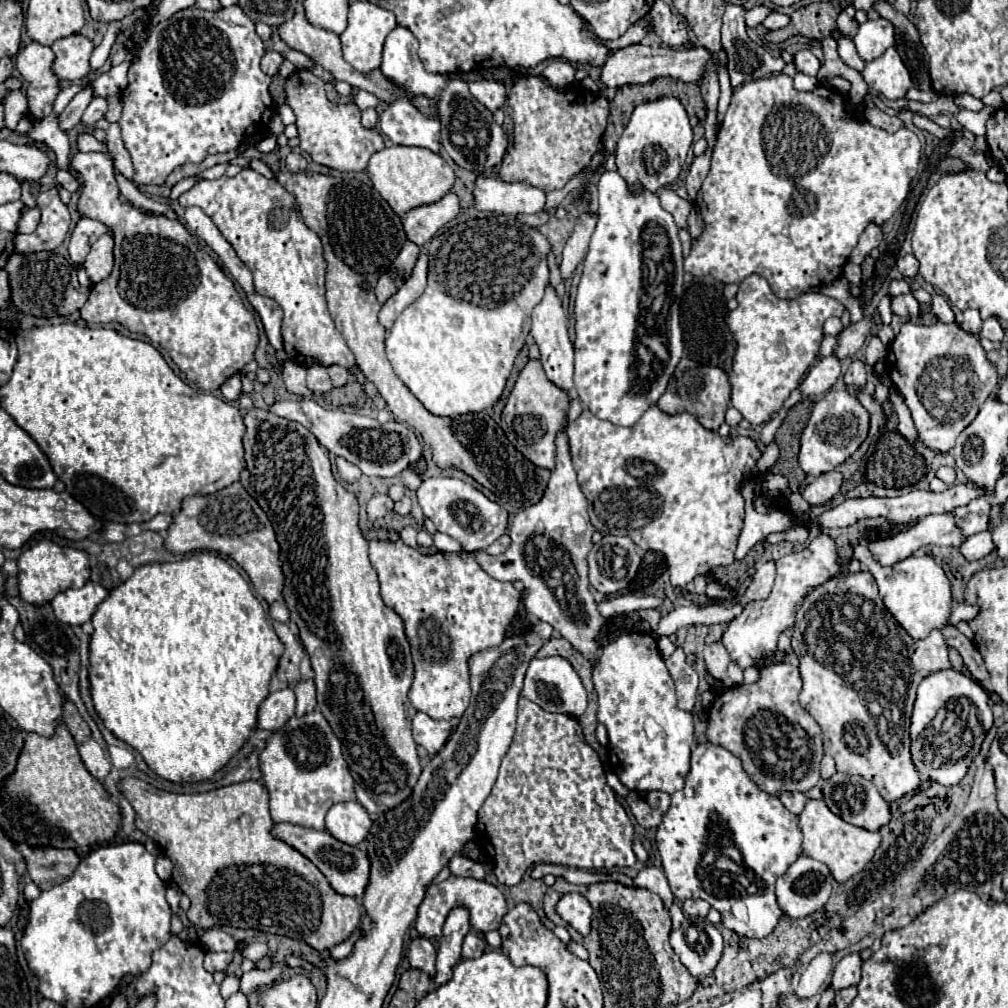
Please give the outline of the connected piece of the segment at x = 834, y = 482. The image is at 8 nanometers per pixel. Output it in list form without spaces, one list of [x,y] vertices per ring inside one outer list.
[[[827,472],[827,474],[821,474],[817,480],[813,480],[805,490],[803,490],[803,498],[811,504],[811,506],[817,506],[817,504],[825,504],[829,502],[833,496],[839,494],[839,488],[843,484],[843,474],[841,472]]]

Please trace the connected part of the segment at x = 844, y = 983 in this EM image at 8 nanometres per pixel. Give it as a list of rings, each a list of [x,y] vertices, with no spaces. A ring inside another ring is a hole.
[[[853,952],[853,954],[843,956],[839,960],[839,964],[835,966],[831,986],[835,990],[847,988],[847,986],[857,986],[857,982],[861,980],[861,964],[863,964],[863,960],[861,960],[859,952]]]

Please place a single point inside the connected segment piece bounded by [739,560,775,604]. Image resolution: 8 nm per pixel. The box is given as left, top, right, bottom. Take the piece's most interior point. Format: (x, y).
(763, 578)

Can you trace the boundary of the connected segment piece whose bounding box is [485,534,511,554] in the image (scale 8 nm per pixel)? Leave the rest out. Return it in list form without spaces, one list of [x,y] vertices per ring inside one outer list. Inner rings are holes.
[[[503,534],[501,538],[497,538],[491,546],[487,546],[487,554],[501,554],[501,552],[505,552],[507,548],[509,548],[509,544],[511,544],[511,538],[507,536],[507,534]]]

